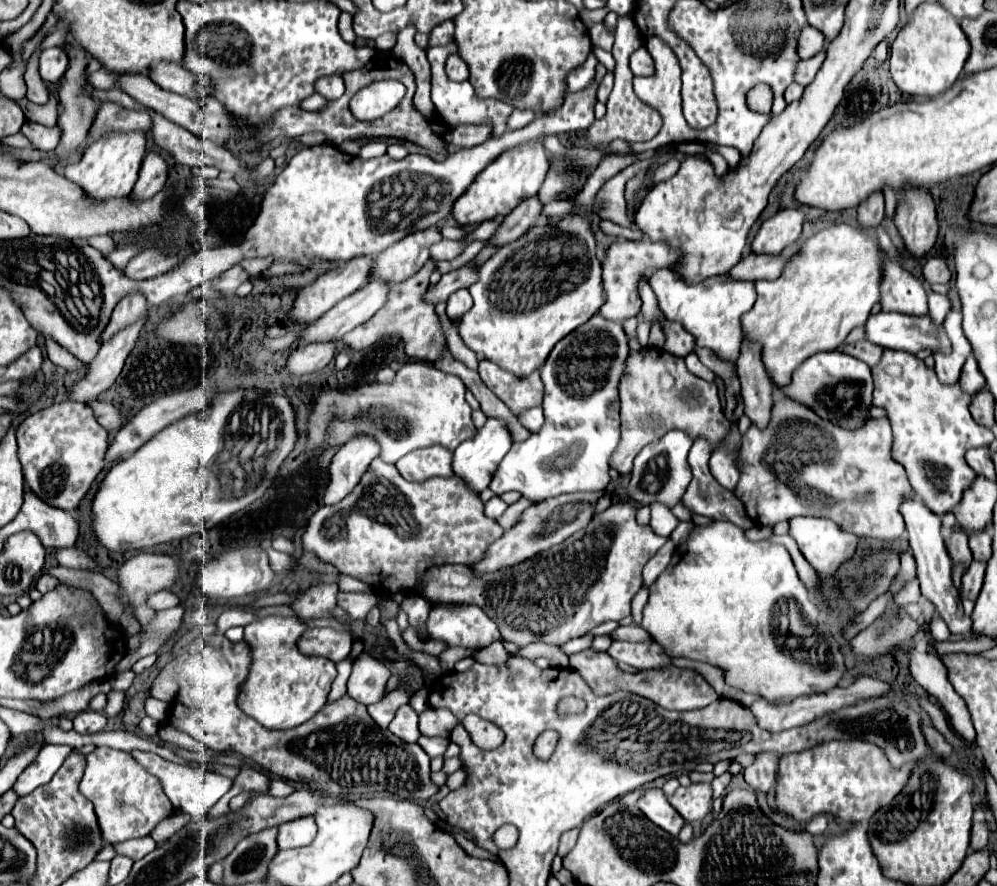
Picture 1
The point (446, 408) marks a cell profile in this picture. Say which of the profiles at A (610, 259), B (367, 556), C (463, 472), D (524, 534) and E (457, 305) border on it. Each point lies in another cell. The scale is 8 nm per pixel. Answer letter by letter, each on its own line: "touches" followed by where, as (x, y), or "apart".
A: apart
B: touches (385, 461)
C: touches (465, 440)
D: apart
E: apart

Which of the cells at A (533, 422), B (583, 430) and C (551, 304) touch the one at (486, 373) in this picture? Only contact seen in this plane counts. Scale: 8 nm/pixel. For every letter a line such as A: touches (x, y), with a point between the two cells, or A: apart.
A: touches (529, 409)
B: touches (543, 386)
C: touches (507, 370)

